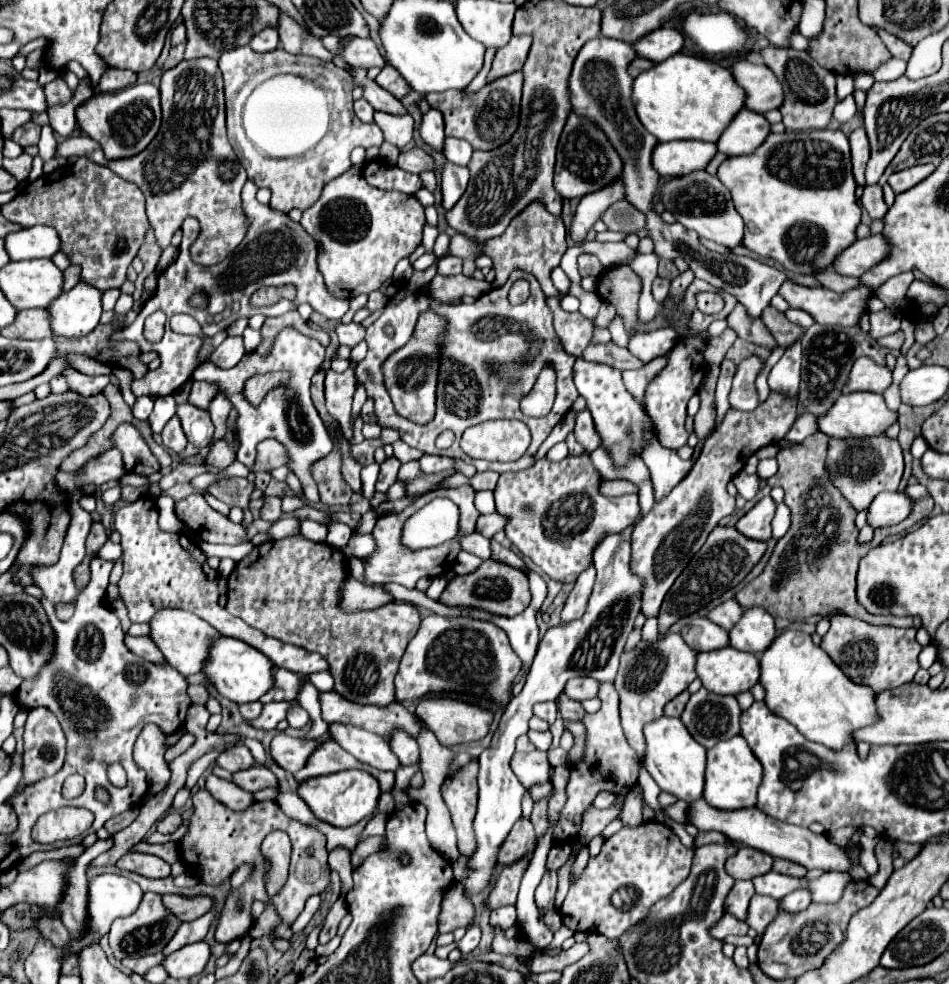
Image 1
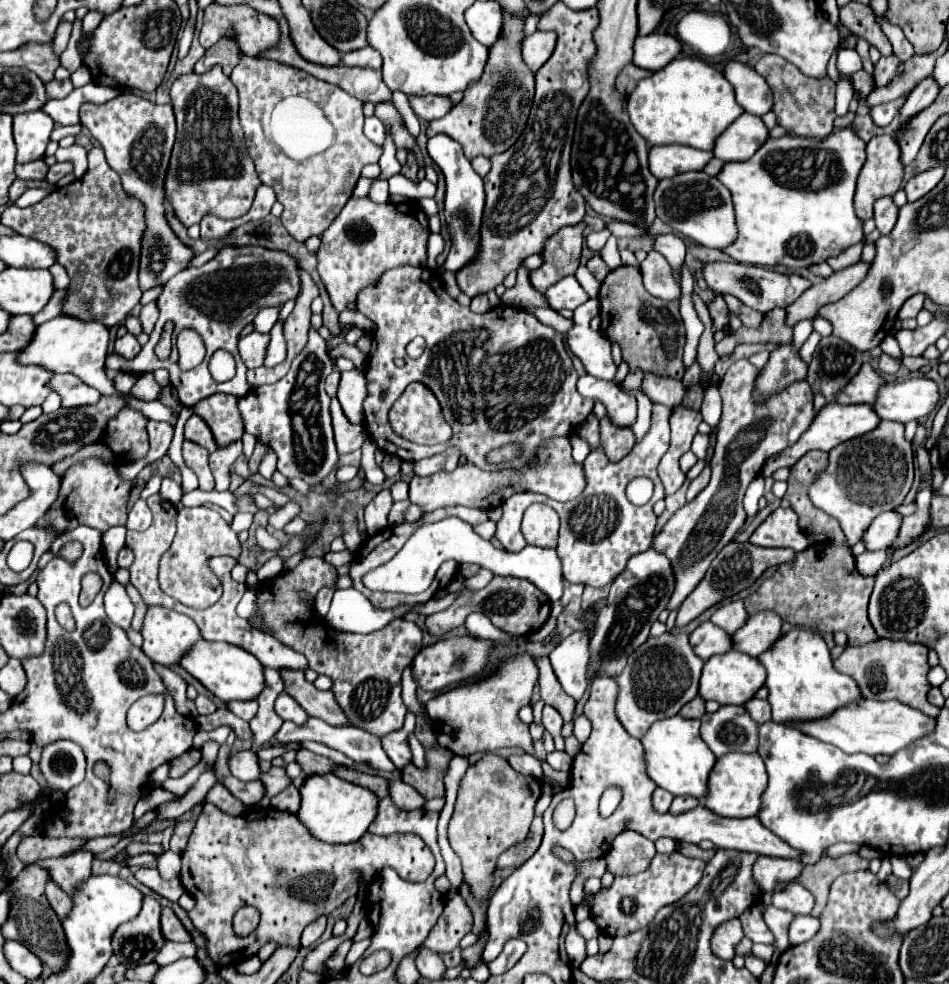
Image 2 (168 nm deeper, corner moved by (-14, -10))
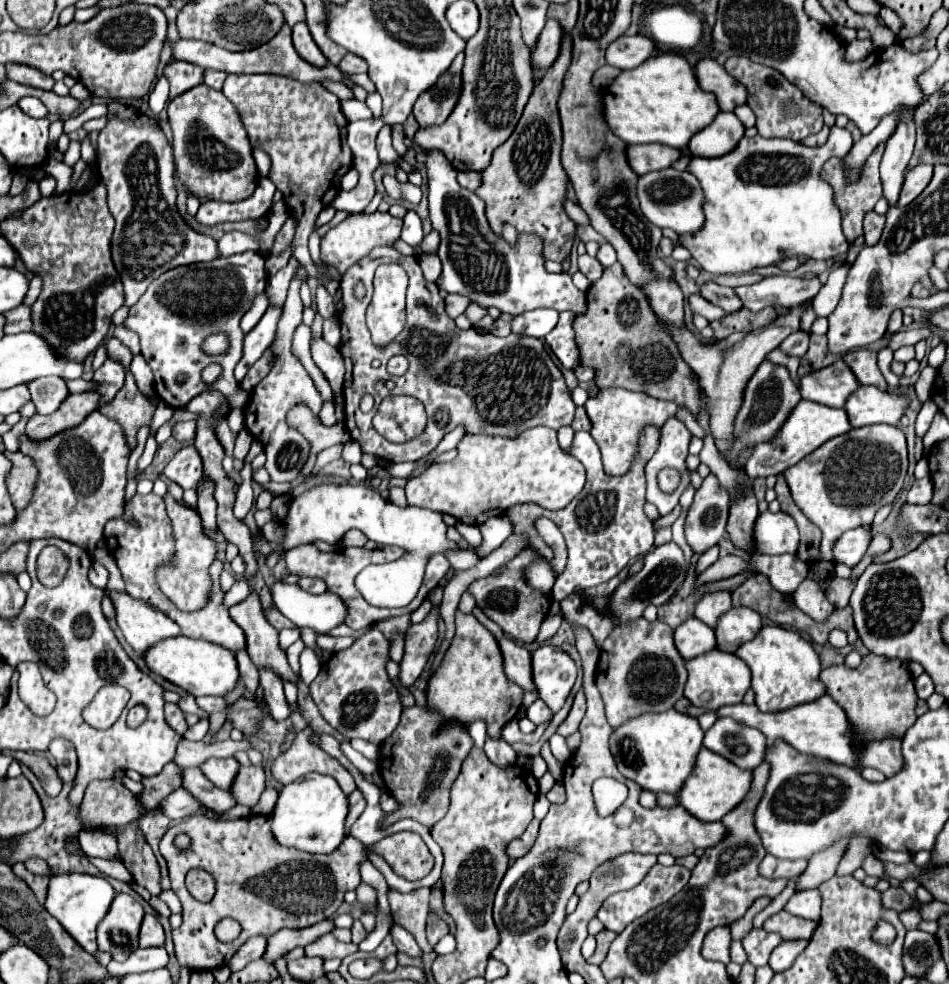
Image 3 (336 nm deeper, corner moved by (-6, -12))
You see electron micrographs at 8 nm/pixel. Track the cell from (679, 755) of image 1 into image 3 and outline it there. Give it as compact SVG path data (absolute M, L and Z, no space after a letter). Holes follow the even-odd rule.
M670 710L662 714L638 716L626 722L622 728L616 728L614 736L610 736L610 750L618 760L618 770L628 780L634 780L644 790L654 794L678 794L694 770L696 756L702 748L702 736L704 730L696 718Z

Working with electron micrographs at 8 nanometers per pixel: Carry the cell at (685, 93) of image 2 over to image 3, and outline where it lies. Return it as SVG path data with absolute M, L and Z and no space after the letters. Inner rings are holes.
M658 54L634 70L624 70L604 92L606 122L626 144L658 142L686 148L690 138L718 116L720 108L712 92L698 86L696 74L680 54Z

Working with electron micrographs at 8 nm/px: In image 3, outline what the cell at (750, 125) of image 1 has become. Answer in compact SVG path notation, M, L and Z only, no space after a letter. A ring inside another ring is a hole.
M720 112L710 126L692 136L688 150L692 152L692 156L702 158L724 156L736 150L738 142L744 138L744 130L744 124L734 112Z

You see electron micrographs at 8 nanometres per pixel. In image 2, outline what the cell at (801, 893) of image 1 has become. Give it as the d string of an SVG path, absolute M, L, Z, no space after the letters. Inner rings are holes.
M796 916L790 924L790 946L798 946L802 942L808 942L818 932L818 918L812 916Z

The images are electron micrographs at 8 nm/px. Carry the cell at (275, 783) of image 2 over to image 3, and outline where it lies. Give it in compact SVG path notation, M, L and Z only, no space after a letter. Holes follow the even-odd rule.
M240 766L240 772L232 786L232 792L238 804L244 804L248 808L256 806L264 788L266 788L266 774L260 766L250 766L250 768Z

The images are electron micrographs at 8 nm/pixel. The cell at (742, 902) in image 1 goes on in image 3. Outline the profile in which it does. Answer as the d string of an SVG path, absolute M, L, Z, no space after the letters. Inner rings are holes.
M754 930L754 932L744 936L742 946L748 952L748 960L758 968L758 966L768 964L770 952L780 942L782 942L782 936L778 936L778 934L770 934L770 932L764 932L764 930Z

